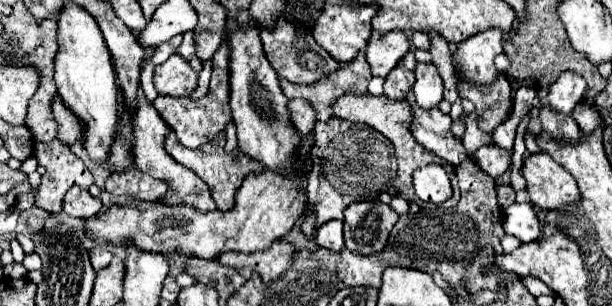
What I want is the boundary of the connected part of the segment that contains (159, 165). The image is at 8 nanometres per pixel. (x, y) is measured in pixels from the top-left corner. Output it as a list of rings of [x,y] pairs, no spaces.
[[[139,91],[139,105],[137,109],[133,111],[127,111],[123,109],[123,117],[131,119],[131,133],[135,137],[135,143],[133,143],[133,157],[135,157],[135,167],[143,173],[149,173],[151,177],[155,179],[161,179],[167,183],[167,193],[159,199],[163,205],[189,205],[193,209],[199,209],[203,213],[207,211],[213,211],[215,209],[215,203],[211,199],[211,195],[207,193],[207,185],[203,185],[203,181],[187,167],[179,165],[167,151],[165,151],[165,139],[169,135],[169,127],[167,123],[161,119],[161,115],[157,113],[157,109],[147,103],[143,91]]]

